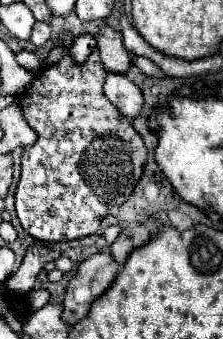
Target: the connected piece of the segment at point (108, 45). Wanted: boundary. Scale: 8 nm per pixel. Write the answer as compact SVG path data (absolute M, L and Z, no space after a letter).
M100 26L96 32L96 50L100 52L102 64L108 72L126 72L130 68L130 54L122 46L120 32L110 26Z

